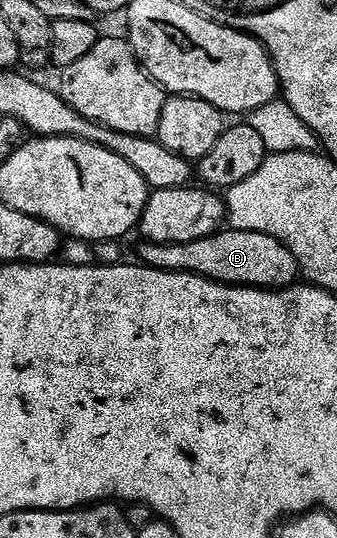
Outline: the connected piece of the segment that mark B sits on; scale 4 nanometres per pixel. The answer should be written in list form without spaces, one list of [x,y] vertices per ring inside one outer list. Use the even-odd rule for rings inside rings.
[[[222,228],[210,237],[200,237],[186,245],[154,245],[142,244],[140,264],[149,266],[150,269],[166,269],[168,273],[198,273],[212,281],[218,281],[224,285],[249,285],[252,289],[285,289],[298,280],[299,270],[295,255],[266,233],[255,231],[239,231],[238,229]]]

